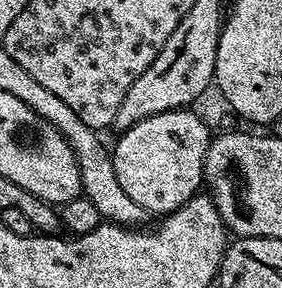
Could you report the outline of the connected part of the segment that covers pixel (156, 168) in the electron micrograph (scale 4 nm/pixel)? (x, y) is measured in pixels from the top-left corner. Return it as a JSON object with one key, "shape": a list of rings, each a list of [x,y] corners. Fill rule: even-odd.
{"shape":[[[194,109],[148,117],[117,138],[118,144],[112,147],[116,181],[120,181],[124,193],[151,216],[165,217],[203,190],[212,131]]]}

